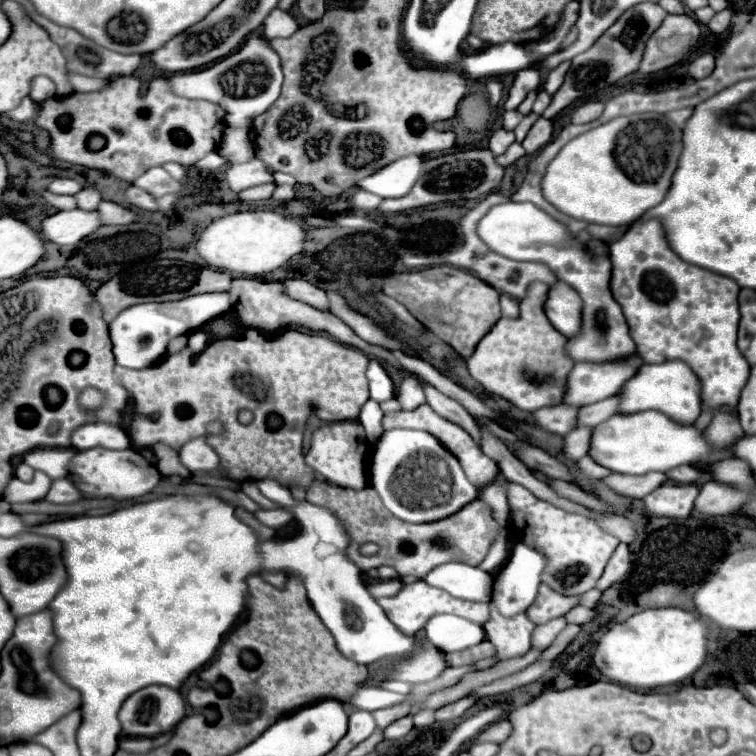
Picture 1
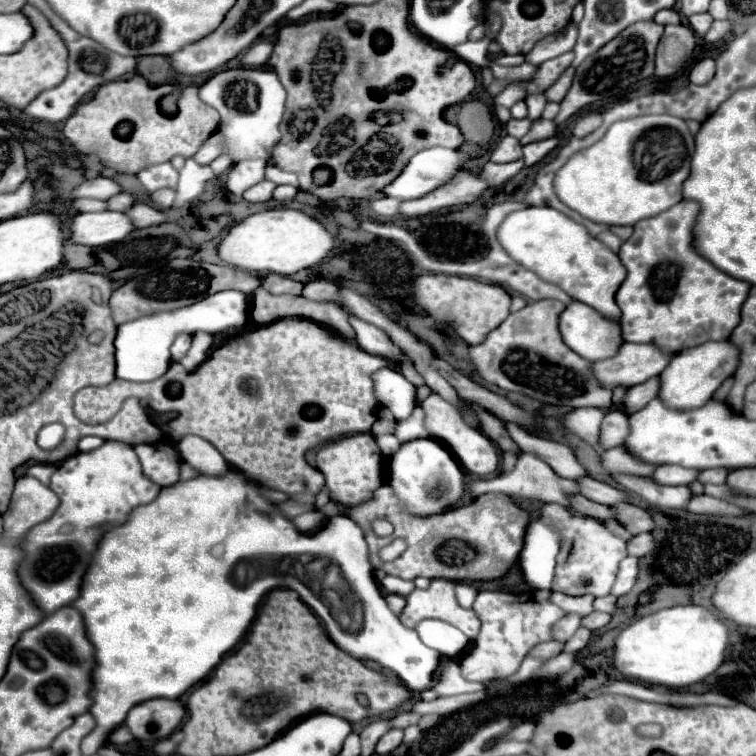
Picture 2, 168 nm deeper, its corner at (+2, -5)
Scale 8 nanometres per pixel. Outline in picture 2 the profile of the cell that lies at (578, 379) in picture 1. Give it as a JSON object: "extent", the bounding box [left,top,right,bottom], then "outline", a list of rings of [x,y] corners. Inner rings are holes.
{"extent":[593,343,671,389],"outline":[[[625,343],[617,357],[593,363],[593,369],[597,369],[597,379],[605,381],[609,389],[613,389],[615,385],[633,387],[661,373],[669,365],[669,361],[671,355],[661,351],[653,343]]]}

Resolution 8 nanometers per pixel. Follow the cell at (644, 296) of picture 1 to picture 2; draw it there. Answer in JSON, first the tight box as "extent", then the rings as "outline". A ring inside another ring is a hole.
{"extent":[615,201,751,355],"outline":[[[681,201],[657,217],[639,221],[633,235],[621,245],[619,257],[627,269],[627,281],[615,299],[621,309],[625,341],[655,343],[675,355],[711,339],[725,341],[731,337],[751,285],[719,271],[697,253],[693,247],[697,215],[699,205],[695,201]]]}

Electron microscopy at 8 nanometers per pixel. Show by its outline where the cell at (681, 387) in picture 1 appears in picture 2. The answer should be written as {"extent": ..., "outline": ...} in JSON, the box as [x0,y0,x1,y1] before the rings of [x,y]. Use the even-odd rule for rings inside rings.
{"extent":[659,341,739,409],"outline":[[[707,341],[703,345],[683,349],[661,373],[661,377],[665,377],[665,385],[661,387],[659,397],[669,407],[675,409],[701,407],[719,389],[719,385],[735,373],[737,367],[739,367],[739,349],[731,341]]]}

